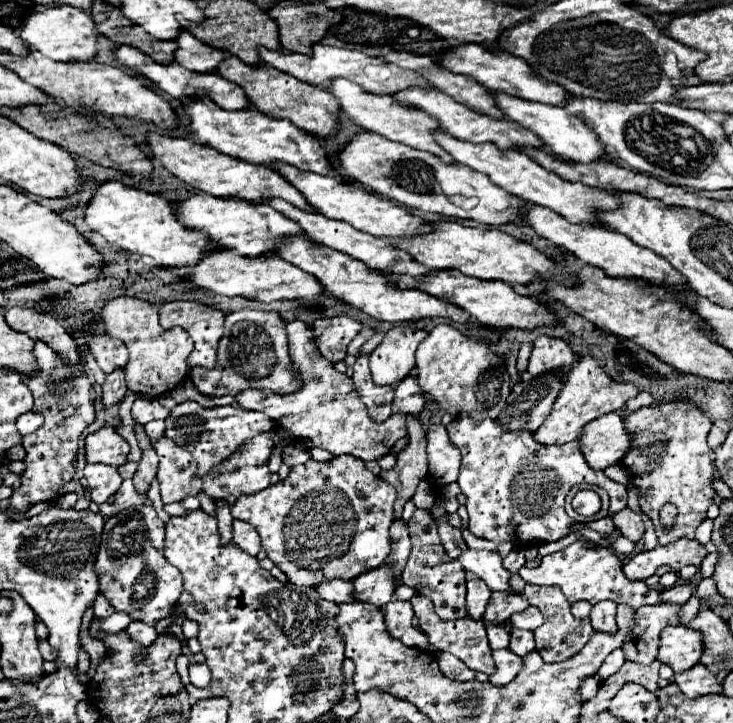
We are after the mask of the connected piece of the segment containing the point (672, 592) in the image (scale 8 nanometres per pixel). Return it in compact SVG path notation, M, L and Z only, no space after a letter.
M678 584L678 586L670 588L670 590L662 590L662 594L660 594L660 602L662 602L662 604L684 606L684 604L690 600L692 592L694 592L694 588L692 588L690 584Z

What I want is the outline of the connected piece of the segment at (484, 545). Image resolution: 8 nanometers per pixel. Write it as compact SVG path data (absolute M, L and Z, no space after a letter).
M462 530L464 532L464 540L468 544L468 548L474 548L474 550L490 550L490 552L496 552L498 546L494 542L488 542L488 540L482 540L482 538L476 538L472 532L468 530Z

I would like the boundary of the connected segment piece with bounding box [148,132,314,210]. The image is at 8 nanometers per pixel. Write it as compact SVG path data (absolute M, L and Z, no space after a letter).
M152 132L148 138L150 138L148 148L152 150L154 158L162 162L174 176L178 176L182 182L190 184L196 190L202 190L218 198L240 198L252 204L262 204L272 198L282 198L298 206L300 210L314 210L306 202L306 198L272 168L258 168L258 166L246 164L244 160L234 160L232 156L226 156L208 146L200 146L194 140L186 140L186 138L168 138L156 132Z

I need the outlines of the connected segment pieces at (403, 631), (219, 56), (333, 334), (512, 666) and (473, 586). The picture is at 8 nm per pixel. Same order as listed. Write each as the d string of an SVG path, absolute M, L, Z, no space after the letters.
M392 600L382 608L382 614L384 614L386 630L392 638L400 640L406 646L414 646L414 648L430 646L426 636L420 634L420 630L414 626L414 610L410 602Z
M182 30L182 36L178 36L176 42L176 62L192 72L216 72L220 62L226 58L226 52L204 44L202 40L194 38L188 30Z
M338 316L328 320L316 320L312 324L312 330L314 330L314 342L320 354L328 358L332 364L336 364L344 360L346 346L362 330L362 324L358 324L350 316Z
M494 650L492 658L496 664L496 672L488 676L490 684L506 686L508 682L512 682L516 678L516 674L522 668L522 658L514 656L514 652L510 652L510 650Z
M466 574L466 586L468 586L468 598L466 598L466 602L468 602L468 616L480 620L492 592L474 574Z

